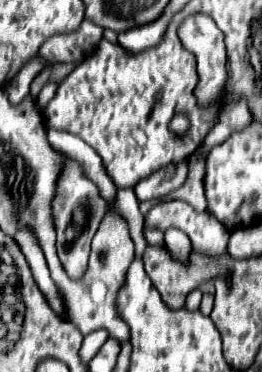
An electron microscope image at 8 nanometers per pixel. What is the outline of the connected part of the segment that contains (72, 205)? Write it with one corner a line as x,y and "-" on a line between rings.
67,158
67,162
63,162
63,174
59,176
59,186
55,190
55,198
51,200
51,212
55,216
59,260
69,278
77,280
87,270
91,238
107,214
107,202
101,198
97,184
85,176
83,166
73,158

